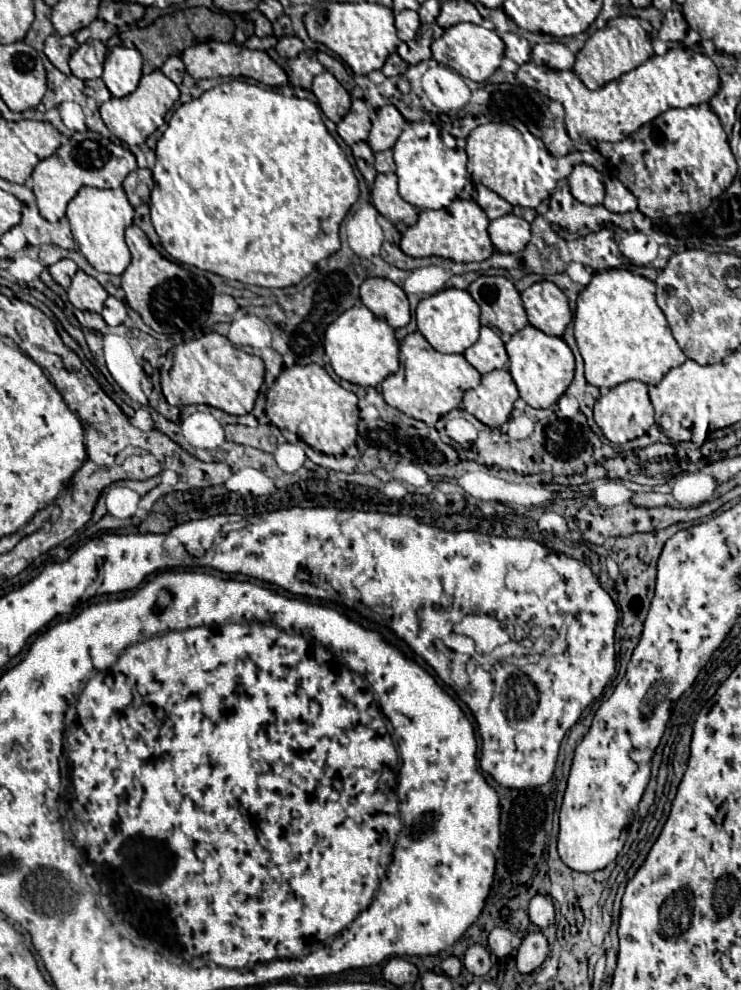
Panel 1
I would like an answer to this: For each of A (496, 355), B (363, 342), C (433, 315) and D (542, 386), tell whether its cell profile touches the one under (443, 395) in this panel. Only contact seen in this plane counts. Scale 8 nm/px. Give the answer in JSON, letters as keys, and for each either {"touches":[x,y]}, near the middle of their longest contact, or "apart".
{"A":{"touches":[471,364]},"B":{"touches":[395,371]},"C":{"touches":[435,348]},"D":"apart"}

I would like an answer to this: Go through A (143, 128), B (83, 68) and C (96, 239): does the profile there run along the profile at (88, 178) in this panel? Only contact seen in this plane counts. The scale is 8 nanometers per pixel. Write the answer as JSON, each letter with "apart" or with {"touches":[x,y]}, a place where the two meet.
{"A":{"touches":[121,142]},"B":"apart","C":{"touches":[91,186]}}

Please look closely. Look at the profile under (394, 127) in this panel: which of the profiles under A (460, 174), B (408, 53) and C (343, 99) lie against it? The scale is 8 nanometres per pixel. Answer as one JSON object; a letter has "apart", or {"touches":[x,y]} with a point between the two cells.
{"A":{"touches":[399,135]},"B":"apart","C":"apart"}

